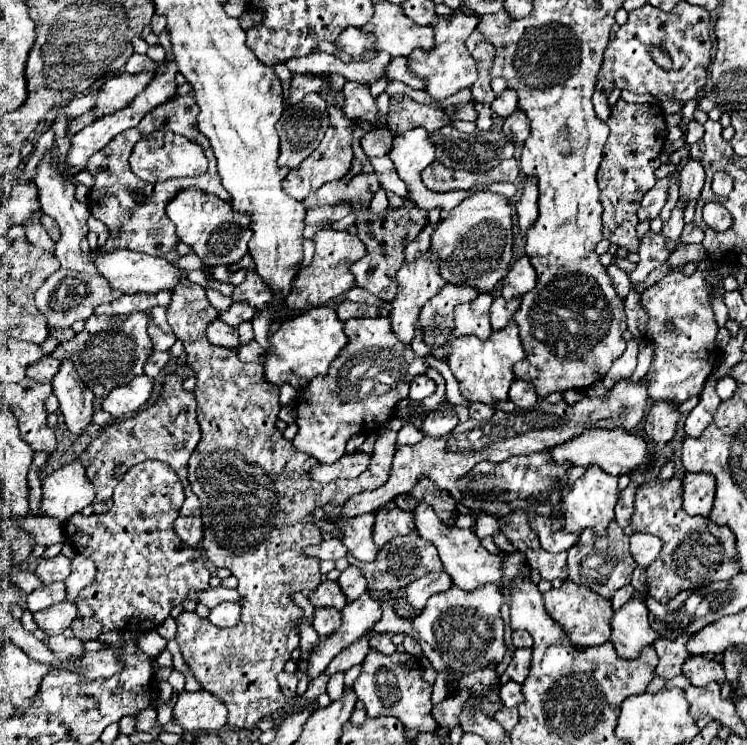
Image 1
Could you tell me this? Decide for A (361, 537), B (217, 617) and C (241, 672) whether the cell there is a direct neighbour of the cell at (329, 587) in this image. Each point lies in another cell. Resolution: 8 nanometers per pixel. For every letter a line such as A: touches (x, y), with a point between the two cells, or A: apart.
A: apart
B: apart
C: touches (314, 589)

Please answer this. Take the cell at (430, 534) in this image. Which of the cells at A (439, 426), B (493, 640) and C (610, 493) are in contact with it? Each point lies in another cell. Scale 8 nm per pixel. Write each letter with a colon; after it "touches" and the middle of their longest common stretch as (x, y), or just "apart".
A: apart
B: touches (478, 587)
C: apart

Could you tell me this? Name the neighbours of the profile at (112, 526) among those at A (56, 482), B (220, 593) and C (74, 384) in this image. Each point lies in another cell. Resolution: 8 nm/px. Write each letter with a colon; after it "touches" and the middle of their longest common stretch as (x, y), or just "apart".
A: touches (71, 516)
B: touches (200, 591)
C: apart

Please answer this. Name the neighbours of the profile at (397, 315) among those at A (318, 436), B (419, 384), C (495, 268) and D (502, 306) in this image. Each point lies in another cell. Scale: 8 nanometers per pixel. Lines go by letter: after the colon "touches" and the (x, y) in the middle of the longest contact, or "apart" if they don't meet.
A: touches (395, 334)
B: apart
C: touches (437, 266)
D: apart

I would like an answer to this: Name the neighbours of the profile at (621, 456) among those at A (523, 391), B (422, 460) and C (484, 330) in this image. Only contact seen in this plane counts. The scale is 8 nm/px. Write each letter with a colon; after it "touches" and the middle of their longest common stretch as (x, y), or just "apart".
A: apart
B: touches (590, 428)
C: apart

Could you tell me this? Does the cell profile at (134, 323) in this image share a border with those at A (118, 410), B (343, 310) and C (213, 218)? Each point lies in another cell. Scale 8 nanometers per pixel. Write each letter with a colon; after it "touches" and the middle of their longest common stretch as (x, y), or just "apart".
A: touches (122, 384)
B: apart
C: apart

